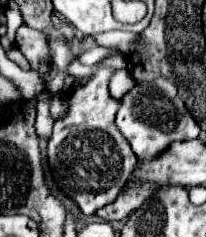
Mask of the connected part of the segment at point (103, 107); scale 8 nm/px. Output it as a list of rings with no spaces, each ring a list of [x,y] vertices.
[[[100,67],[90,87],[74,91],[70,99],[70,113],[62,121],[54,123],[52,137],[48,141],[48,165],[58,189],[70,197],[84,215],[94,215],[98,209],[112,203],[126,187],[138,159],[130,149],[130,143],[114,123],[120,109],[120,99],[114,99],[108,91],[108,81],[116,69]]]

